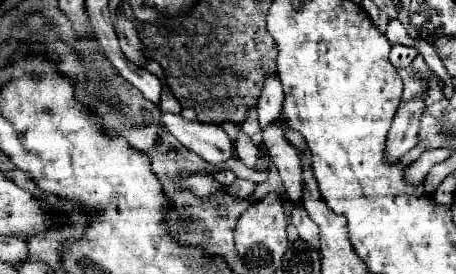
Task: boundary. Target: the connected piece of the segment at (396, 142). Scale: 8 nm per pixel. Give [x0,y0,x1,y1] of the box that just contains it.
[384,100,424,164]

